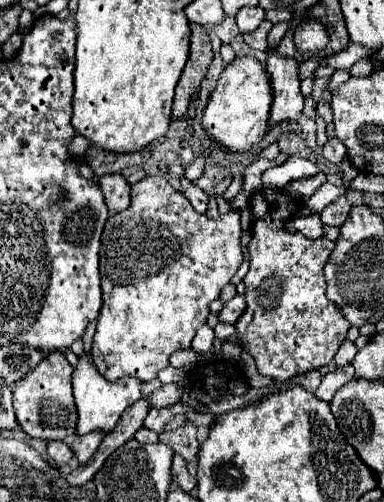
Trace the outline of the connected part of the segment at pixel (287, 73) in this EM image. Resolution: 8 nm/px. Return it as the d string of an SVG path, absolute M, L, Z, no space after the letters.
M276 47L266 49L266 69L272 79L274 89L274 103L270 109L270 123L278 123L284 119L298 119L304 105L304 95L300 93L300 75L298 75L298 61L294 57L282 57L276 53Z

